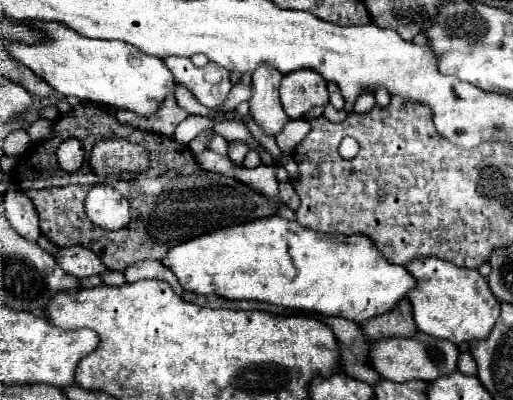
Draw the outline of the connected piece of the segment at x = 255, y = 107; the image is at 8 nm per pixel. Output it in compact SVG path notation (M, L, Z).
M260 66L252 74L252 98L248 100L252 120L264 130L266 136L274 138L290 120L278 100L280 80L282 74L278 74L278 70L270 66Z

